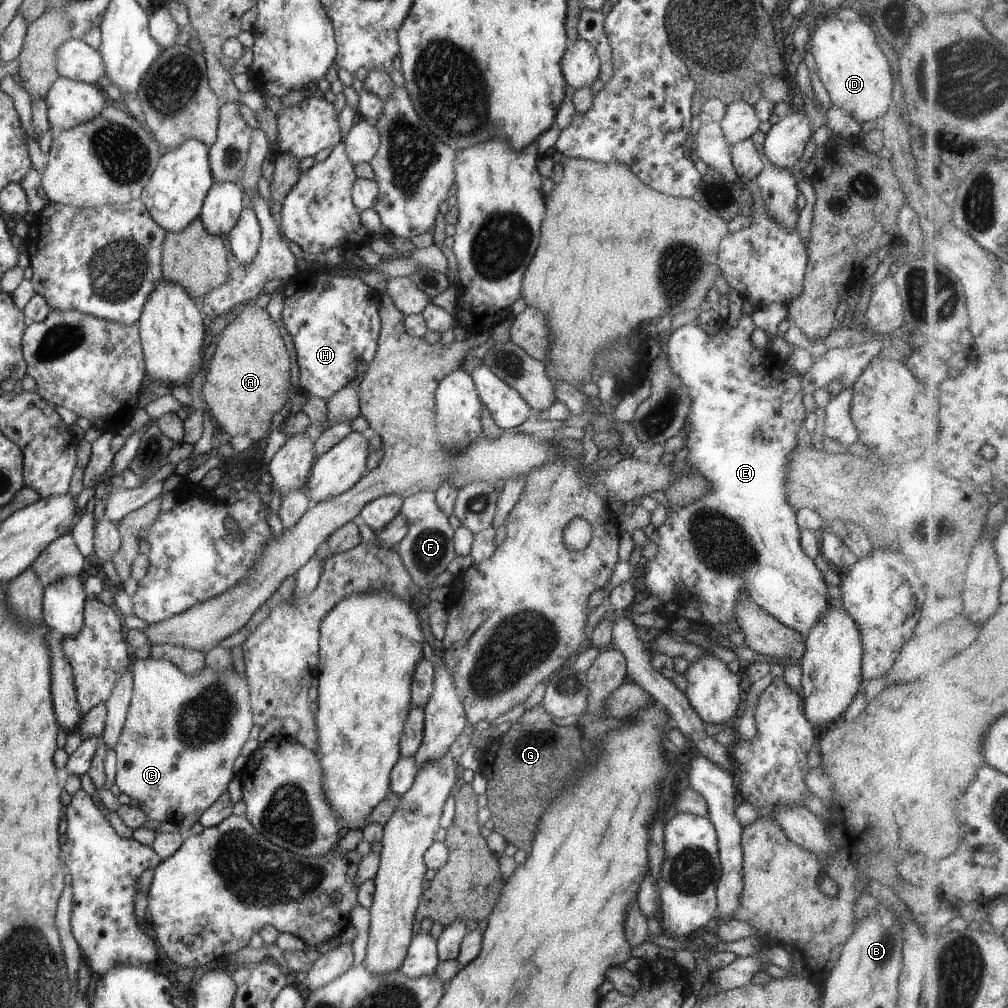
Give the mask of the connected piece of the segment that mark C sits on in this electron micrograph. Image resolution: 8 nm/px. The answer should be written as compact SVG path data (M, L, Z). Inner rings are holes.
M149 658L135 660L131 676L131 700L113 748L116 754L114 784L121 793L139 802L147 820L177 825L185 816L197 818L226 790L234 776L235 757L239 756L253 726L245 676L233 670L213 672L207 666L197 674L183 674L171 662Z

